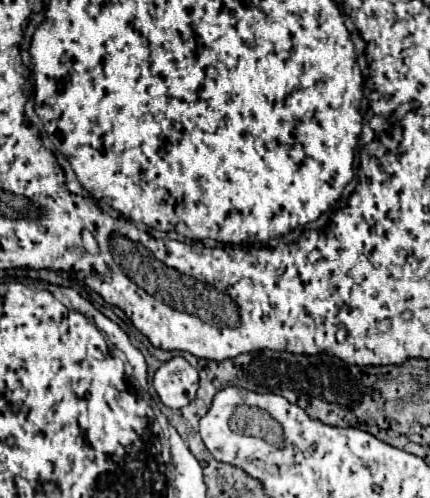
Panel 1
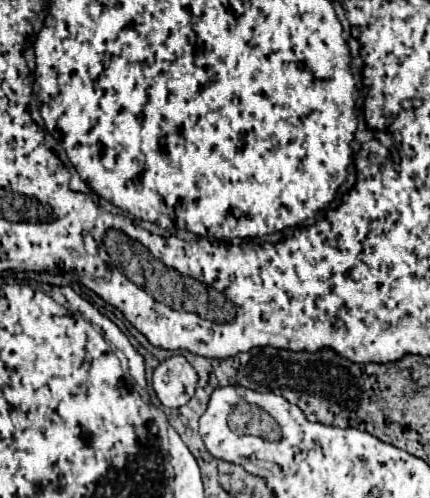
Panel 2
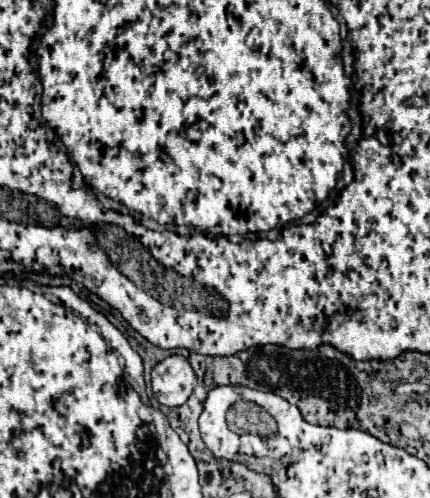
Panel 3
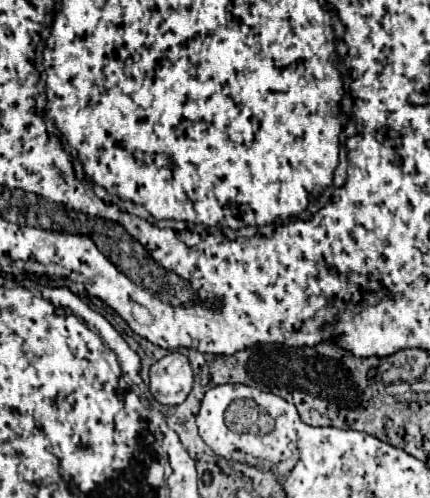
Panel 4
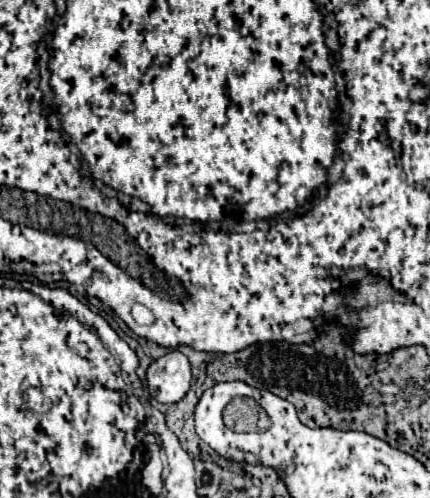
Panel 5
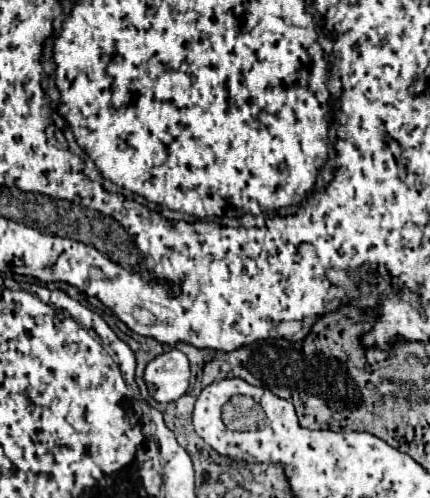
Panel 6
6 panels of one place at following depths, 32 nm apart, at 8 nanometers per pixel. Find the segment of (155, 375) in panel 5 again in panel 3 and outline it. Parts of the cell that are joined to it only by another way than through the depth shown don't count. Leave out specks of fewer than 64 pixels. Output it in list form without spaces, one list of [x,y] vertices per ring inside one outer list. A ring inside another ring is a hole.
[[[180,354],[164,358],[152,370],[152,392],[162,406],[182,406],[194,392],[194,386],[196,374],[190,362]]]

